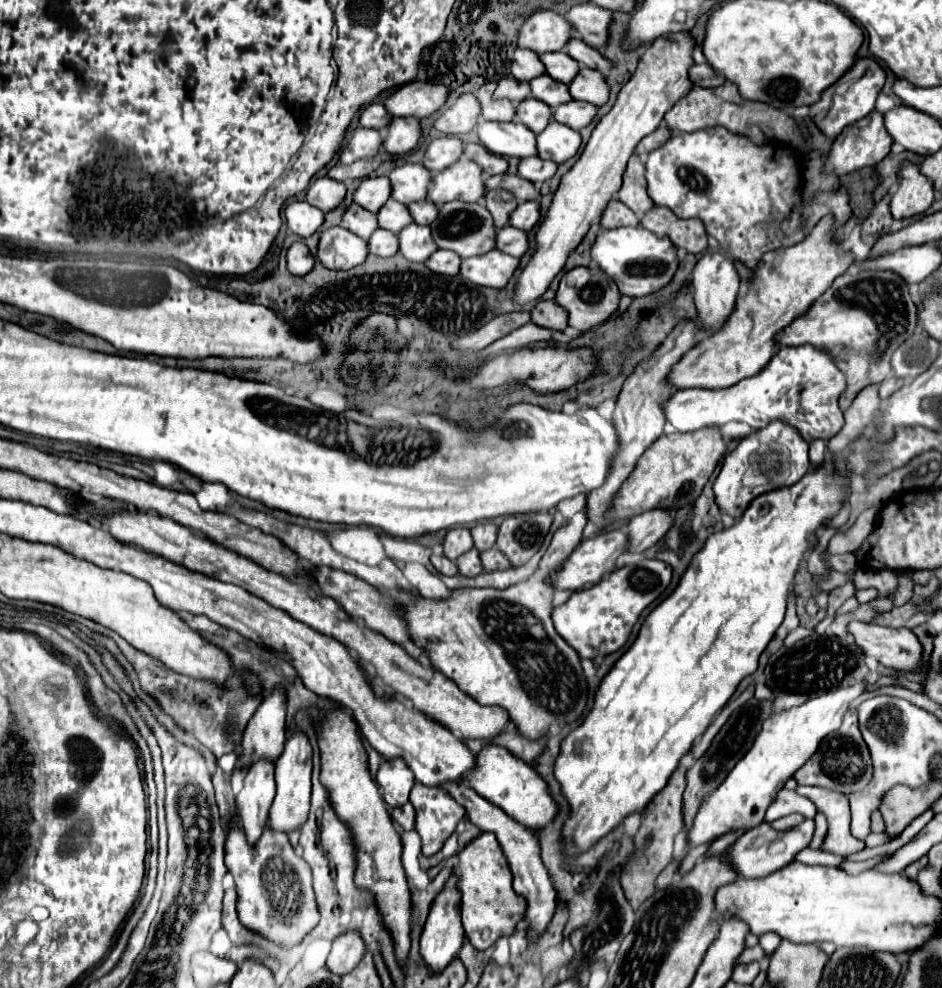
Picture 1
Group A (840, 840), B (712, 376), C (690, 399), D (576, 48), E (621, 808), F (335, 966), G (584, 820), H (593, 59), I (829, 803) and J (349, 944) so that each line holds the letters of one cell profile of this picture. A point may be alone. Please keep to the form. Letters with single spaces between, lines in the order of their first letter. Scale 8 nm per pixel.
A I
B
C
D H
E G
F J

